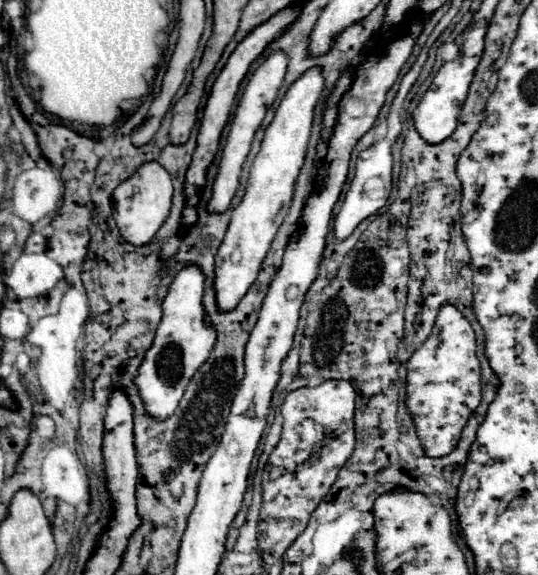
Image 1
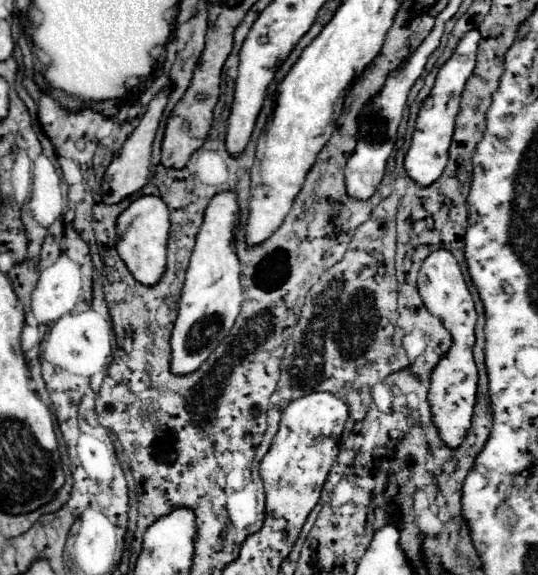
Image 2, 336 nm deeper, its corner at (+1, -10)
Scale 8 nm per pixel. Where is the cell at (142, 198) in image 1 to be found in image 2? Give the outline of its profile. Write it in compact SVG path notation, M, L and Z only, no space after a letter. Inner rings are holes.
M153 195L135 199L117 219L119 237L117 237L117 251L119 257L125 261L129 273L143 285L151 287L157 285L165 273L165 251L167 251L167 237L169 237L169 209L167 205Z

